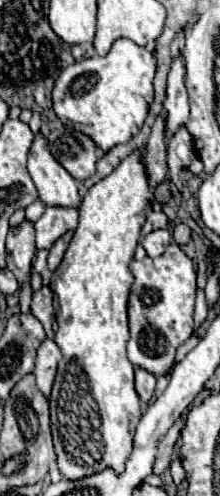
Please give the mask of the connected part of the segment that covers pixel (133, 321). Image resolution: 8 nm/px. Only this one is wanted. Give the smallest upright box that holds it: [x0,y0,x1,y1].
[128,245,196,375]

